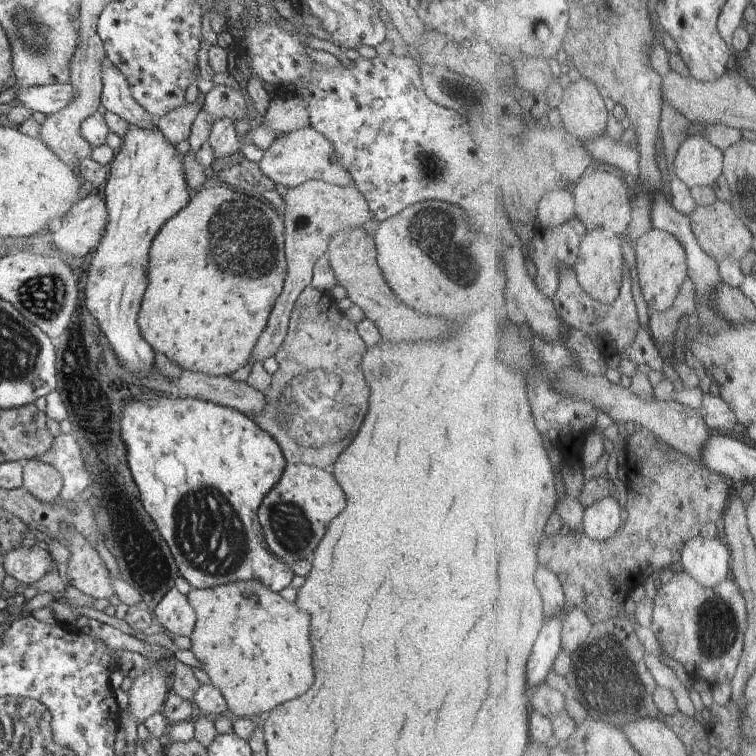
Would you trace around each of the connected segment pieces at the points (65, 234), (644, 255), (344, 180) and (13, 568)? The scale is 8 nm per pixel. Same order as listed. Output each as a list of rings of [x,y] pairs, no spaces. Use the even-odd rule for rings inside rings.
[[[93,191],[78,201],[50,233],[54,244],[62,251],[62,258],[65,253],[82,258],[95,252],[108,221],[105,200]]]
[[[658,228],[645,234],[635,247],[640,269],[640,282],[651,310],[667,311],[671,309],[681,295],[685,282],[691,277],[689,250],[675,234]]]
[[[312,126],[277,136],[270,148],[265,150],[259,164],[268,178],[288,188],[312,180],[340,186],[354,185],[346,169],[339,163],[332,143]]]
[[[22,546],[4,554],[6,557],[3,563],[4,570],[12,578],[20,580],[23,587],[40,580],[48,570],[56,569],[56,561],[50,551],[35,548],[36,546],[32,548]]]

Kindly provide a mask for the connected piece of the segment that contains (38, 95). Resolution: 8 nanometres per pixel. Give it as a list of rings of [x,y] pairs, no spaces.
[[[70,82],[42,85],[17,91],[18,100],[31,108],[32,112],[44,112],[46,115],[57,113],[66,108],[73,99],[73,86]]]

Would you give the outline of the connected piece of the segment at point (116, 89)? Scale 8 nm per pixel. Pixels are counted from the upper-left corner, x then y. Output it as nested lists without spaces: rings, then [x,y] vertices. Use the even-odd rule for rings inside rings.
[[[108,59],[101,64],[101,77],[101,104],[107,111],[127,120],[130,125],[138,125],[143,129],[156,123],[156,119],[134,100],[128,78]]]

